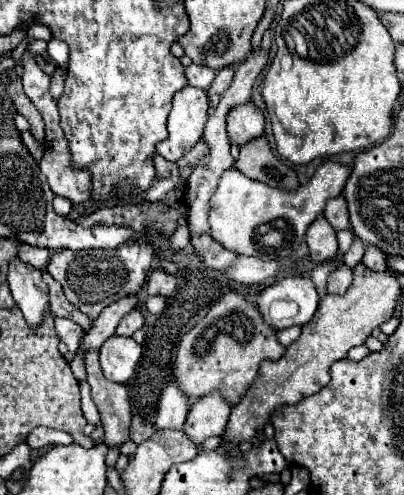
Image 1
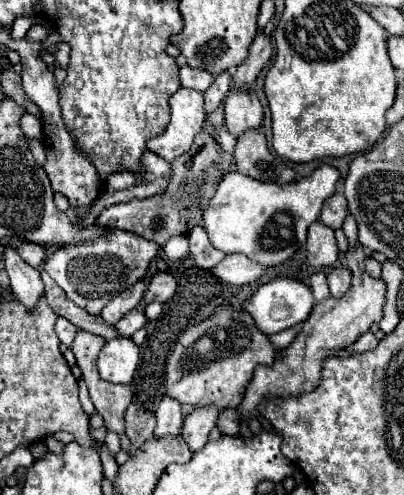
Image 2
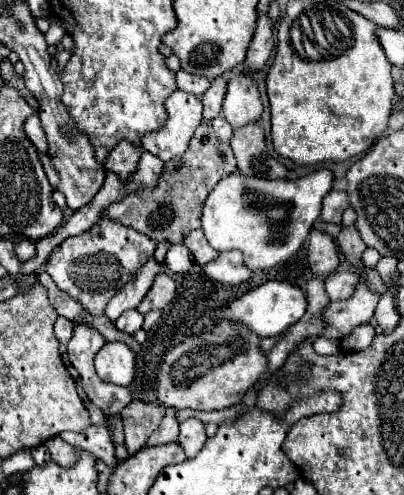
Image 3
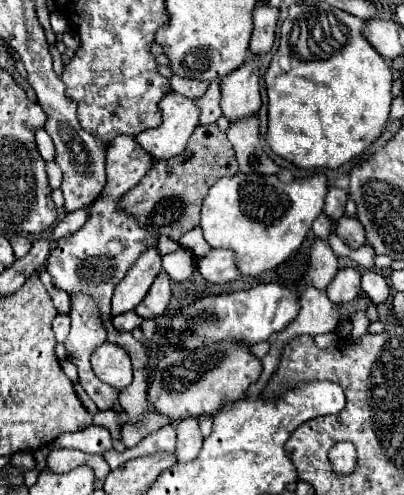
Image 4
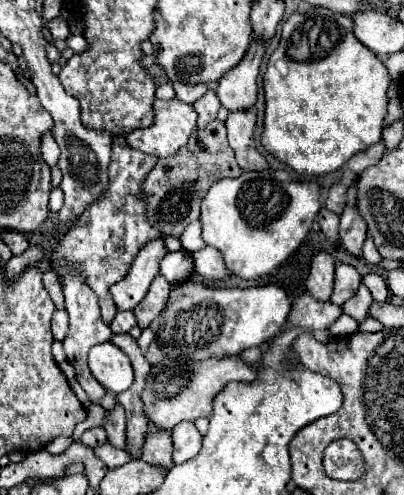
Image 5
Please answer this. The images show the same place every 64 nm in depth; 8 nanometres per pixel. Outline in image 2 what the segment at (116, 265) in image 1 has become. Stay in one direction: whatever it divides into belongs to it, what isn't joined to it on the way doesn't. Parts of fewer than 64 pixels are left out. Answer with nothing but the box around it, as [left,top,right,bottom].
[44,230,156,316]

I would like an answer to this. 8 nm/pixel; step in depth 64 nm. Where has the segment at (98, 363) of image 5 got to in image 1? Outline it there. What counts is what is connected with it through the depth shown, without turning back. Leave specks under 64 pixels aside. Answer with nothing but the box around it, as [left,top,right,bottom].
[100,336,142,384]

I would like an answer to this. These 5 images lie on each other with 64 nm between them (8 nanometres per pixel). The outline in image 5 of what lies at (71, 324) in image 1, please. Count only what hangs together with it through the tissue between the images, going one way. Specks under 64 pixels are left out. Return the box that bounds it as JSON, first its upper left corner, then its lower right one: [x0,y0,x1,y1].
[52,310,68,340]

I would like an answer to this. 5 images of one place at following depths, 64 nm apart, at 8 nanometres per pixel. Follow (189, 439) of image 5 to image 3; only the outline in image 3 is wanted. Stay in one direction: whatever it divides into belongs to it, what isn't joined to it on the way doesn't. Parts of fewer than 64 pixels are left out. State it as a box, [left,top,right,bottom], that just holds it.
[178,418,208,458]

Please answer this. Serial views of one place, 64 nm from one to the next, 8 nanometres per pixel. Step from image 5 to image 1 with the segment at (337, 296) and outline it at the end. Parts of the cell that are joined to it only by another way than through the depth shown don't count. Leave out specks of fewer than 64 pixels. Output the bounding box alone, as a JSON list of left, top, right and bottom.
[328,266,354,294]

